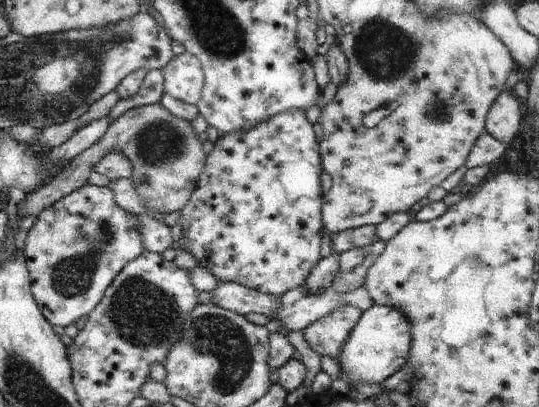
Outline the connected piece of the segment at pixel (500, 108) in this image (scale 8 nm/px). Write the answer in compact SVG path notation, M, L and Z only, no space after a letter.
M502 91L488 109L483 130L508 146L519 131L523 108L513 93Z

